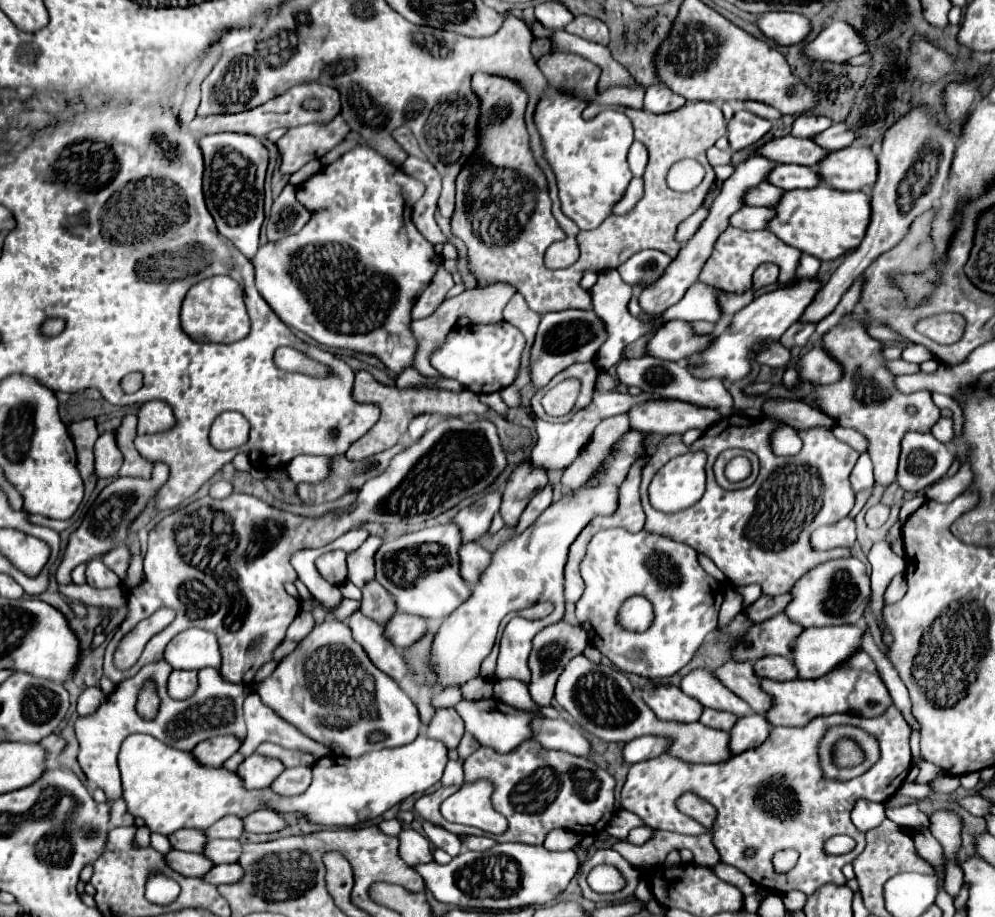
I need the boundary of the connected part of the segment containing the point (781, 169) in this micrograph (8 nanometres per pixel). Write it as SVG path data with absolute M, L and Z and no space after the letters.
M775 165L769 175L767 183L779 187L779 189L811 189L819 185L819 175L813 167L803 167L803 165Z

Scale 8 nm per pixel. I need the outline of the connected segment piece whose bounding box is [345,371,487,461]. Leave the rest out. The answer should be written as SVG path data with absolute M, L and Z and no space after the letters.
M357 371L355 377L355 385L353 385L353 393L357 401L375 401L381 405L381 419L377 421L377 425L363 435L359 441L355 441L355 445L351 445L351 449L345 453L345 457L349 461L361 461L373 453L379 453L391 445L395 445L399 441L399 437L407 431L409 421L419 415L419 413L431 413L437 411L441 415L453 415L453 417L463 417L467 413L485 413L487 407L479 401L479 397L467 389L455 393L455 391L447 391L447 389L439 389L439 387L407 387L407 389L399 389L397 385L387 385L387 383L379 383L369 371Z

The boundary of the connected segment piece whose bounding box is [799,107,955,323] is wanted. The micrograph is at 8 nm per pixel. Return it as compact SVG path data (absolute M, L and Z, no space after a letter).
M923 107L913 109L905 117L901 117L893 127L887 129L881 155L877 159L879 173L871 193L871 225L861 241L861 245L845 257L839 269L831 275L829 283L819 289L811 305L801 315L801 323L819 323L825 319L841 301L843 293L855 283L855 279L885 251L901 241L915 217L931 209L945 191L945 183L949 179L949 169L953 161L955 141L951 133L943 133L939 129L939 119L935 115L927 115Z

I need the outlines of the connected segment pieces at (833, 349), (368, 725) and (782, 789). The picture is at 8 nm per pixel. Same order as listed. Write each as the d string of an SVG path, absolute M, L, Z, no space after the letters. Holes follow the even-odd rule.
M851 321L851 323L839 323L837 327L829 329L825 335L823 335L823 345L825 349L841 361L843 367L847 367L847 375L843 377L843 381L839 383L831 383L831 385L825 385L825 387L819 387L815 389L807 399L803 401L809 401L809 399L819 399L819 403L823 405L825 413L829 413L833 419L839 419L839 425L841 427L849 427L849 429L857 429L861 435L867 437L869 441L869 447L867 447L867 453L871 455L871 461L875 465L875 481L881 483L883 487L887 487L891 481L895 481L895 473L897 473L897 459L899 459L899 443L903 439L903 435L907 431L921 431L921 433L927 433L931 429L931 425L935 425L935 421L939 419L939 407L931 401L931 393L929 391L917 391L917 393L911 393L911 395L903 395L899 393L893 385L891 385L891 373L887 373L887 369L883 369L883 355L881 355L881 343L871 339L867 333L865 333L865 327ZM907 405L913 405L917 407L917 415L907 415Z
M327 619L319 623L299 645L287 655L277 669L263 681L257 683L255 689L265 705L269 705L275 713L279 713L285 721L295 725L307 737L331 745L337 755L345 757L361 757L371 751L379 751L385 747L399 747L415 741L419 735L421 719L415 703L407 697L407 693L383 671L379 671L365 651L353 641L351 629L335 619Z
M889 705L887 711L883 711L877 717L861 717L861 715L853 715L853 713L835 713L835 715L827 715L827 717L817 717L813 721L809 721L805 727L773 727L769 737L753 747L747 749L739 755L733 755L725 761L719 763L711 763L711 765L691 765L691 763L683 763L679 759L673 759L667 754L641 761L631 765L627 781L621 789L621 805L623 809L639 815L643 819L645 825L653 827L653 829L661 829L661 831L677 831L683 835L703 835L703 833L713 833L713 845L721 855L721 861L727 865L737 867L739 871L743 871L755 885L765 887L767 893L773 895L787 895L789 891L801 891L807 897L813 895L815 889L819 889L821 885L827 883L835 883L835 885L845 885L847 879L843 877L841 869L843 865L851 863L863 849L865 849L865 833L861 833L859 829L855 829L855 825L849 819L849 813L853 809L855 799L863 797L863 799L873 799L873 801L887 801L889 797L895 795L897 787L901 787L903 779L909 773L909 765L911 765L911 749L909 749L909 725L903 719L901 711L895 705ZM829 725L857 725L863 727L865 731L873 733L879 741L881 747L881 759L875 763L875 767L871 767L865 775L855 777L851 781L831 781L831 779L823 779L821 777L821 769L817 765L817 741L819 737L823 737L825 729ZM683 791L693 791L697 795L701 795L703 799L707 799L711 805L715 805L717 809L717 819L713 823L713 829L707 829L699 823L695 823L691 817L683 815L681 811L675 809L675 799L683 793ZM835 835L849 835L857 841L857 849L853 849L847 855L827 855L823 845L827 839L835 837ZM747 847L753 847L757 853L743 861L743 851ZM783 849L795 849L799 851L799 861L793 869L789 869L787 873L777 873L773 869L773 855L777 851Z

